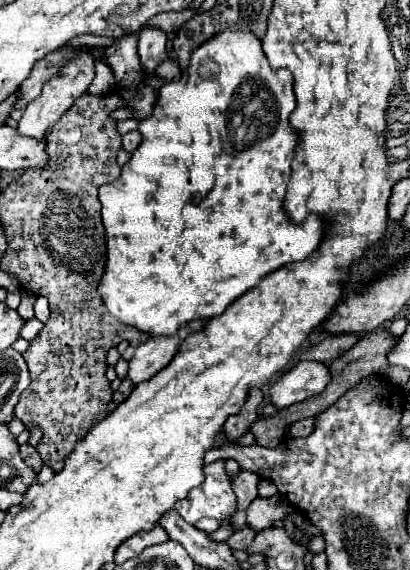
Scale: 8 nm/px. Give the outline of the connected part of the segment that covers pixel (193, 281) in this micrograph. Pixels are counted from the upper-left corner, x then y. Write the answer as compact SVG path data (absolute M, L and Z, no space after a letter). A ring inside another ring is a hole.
M228 28L212 40L206 40L196 52L190 56L190 64L186 72L178 80L168 82L158 90L158 100L152 108L152 114L144 118L138 126L142 136L140 146L132 152L132 158L122 166L120 178L100 188L100 202L102 202L102 220L106 228L106 244L108 244L108 262L106 272L100 282L100 296L108 312L124 324L136 326L142 332L150 332L152 336L172 336L178 332L180 326L192 320L210 320L220 316L228 304L240 298L244 292L254 288L266 274L290 264L304 260L312 254L326 236L326 220L322 218L306 218L304 222L292 222L284 210L284 194L290 180L290 162L298 144L298 132L290 126L290 112L294 108L294 90L292 90L292 74L286 68L278 72L270 68L268 58L262 50L262 40L252 36L248 30Z

